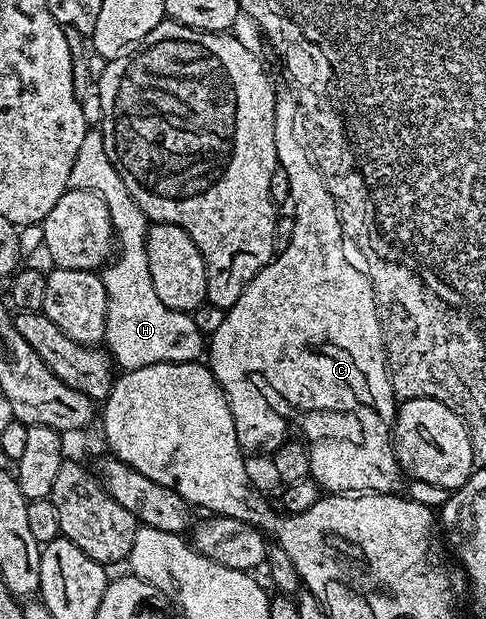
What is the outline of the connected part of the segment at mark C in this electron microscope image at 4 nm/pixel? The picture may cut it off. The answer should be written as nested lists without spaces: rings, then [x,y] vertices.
[[[283,90],[277,92],[275,102],[275,154],[279,167],[290,176],[290,196],[294,206],[291,217],[294,220],[294,233],[291,237],[291,246],[282,253],[274,255],[257,277],[250,282],[239,294],[239,302],[231,306],[224,313],[221,325],[213,332],[213,337],[207,340],[207,366],[213,371],[213,377],[219,382],[219,386],[225,391],[225,397],[229,403],[229,409],[235,422],[235,434],[239,438],[239,446],[242,452],[252,454],[260,448],[266,448],[269,454],[276,452],[279,443],[277,437],[277,424],[273,419],[277,412],[297,412],[297,424],[301,427],[300,435],[309,449],[309,474],[326,493],[329,494],[364,494],[367,492],[380,492],[382,494],[393,494],[403,481],[401,464],[397,461],[397,455],[393,449],[393,418],[397,414],[398,401],[393,394],[393,383],[389,380],[389,365],[385,358],[385,338],[381,327],[381,317],[377,311],[375,289],[368,275],[361,272],[345,257],[345,248],[341,245],[343,233],[341,231],[341,216],[337,213],[337,202],[329,193],[329,186],[325,177],[321,175],[320,167],[309,155],[309,149],[302,137],[299,135],[299,109],[296,95],[292,91]]]

